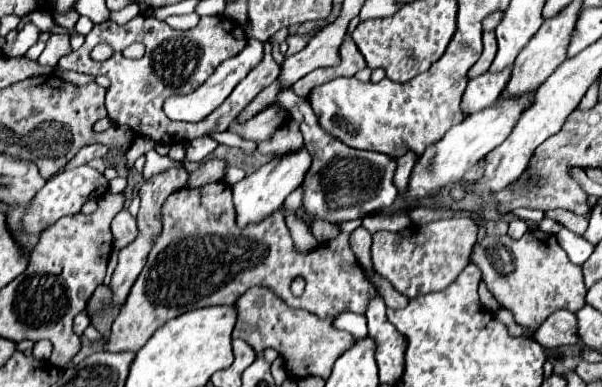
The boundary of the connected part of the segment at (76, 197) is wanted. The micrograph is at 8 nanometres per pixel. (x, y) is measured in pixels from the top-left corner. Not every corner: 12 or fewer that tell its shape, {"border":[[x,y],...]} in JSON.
{"border":[[78,166],[56,174],[34,196],[24,218],[42,232],[102,196],[108,180]]}

